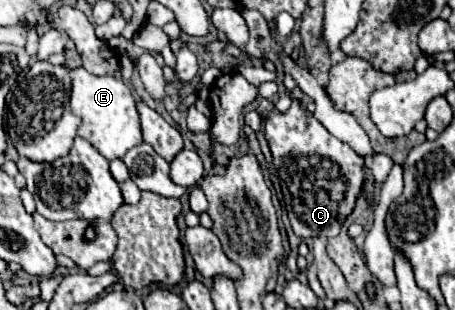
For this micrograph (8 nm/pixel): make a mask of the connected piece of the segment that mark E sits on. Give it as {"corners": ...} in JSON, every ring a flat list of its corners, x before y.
{"corners":[[74,68,72,76,72,94,70,108,76,116,82,118,78,136,88,140,106,160,124,158,124,154,142,142,140,114,136,108,136,96,132,88,116,76,94,76,84,68]]}

